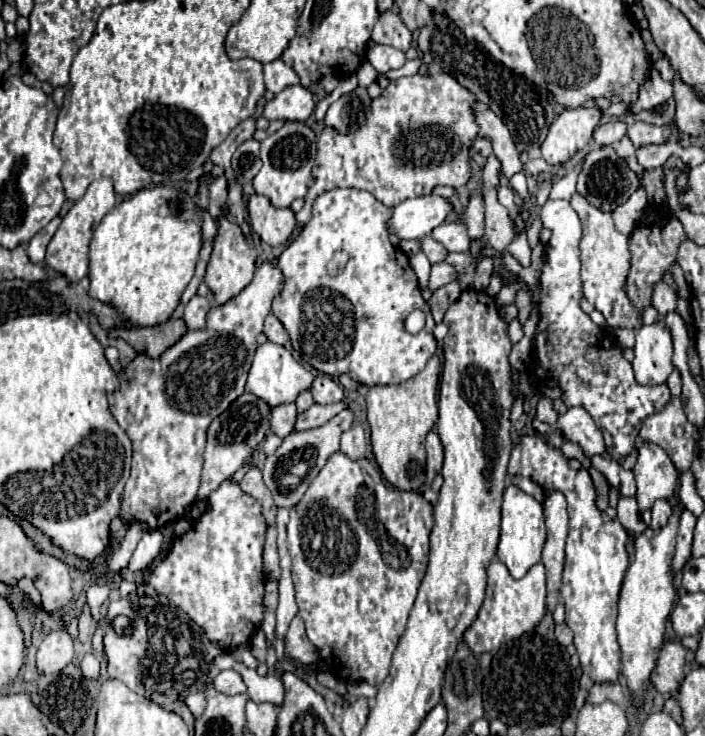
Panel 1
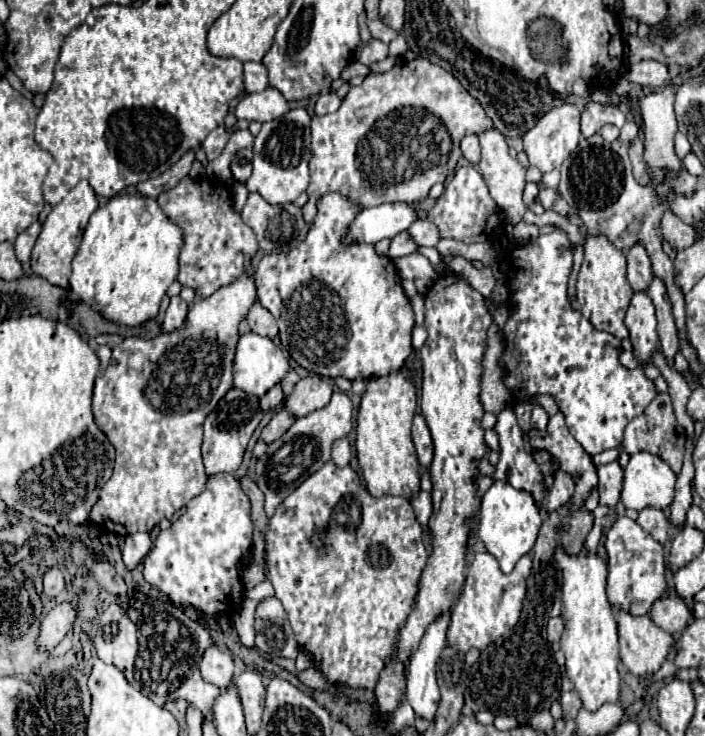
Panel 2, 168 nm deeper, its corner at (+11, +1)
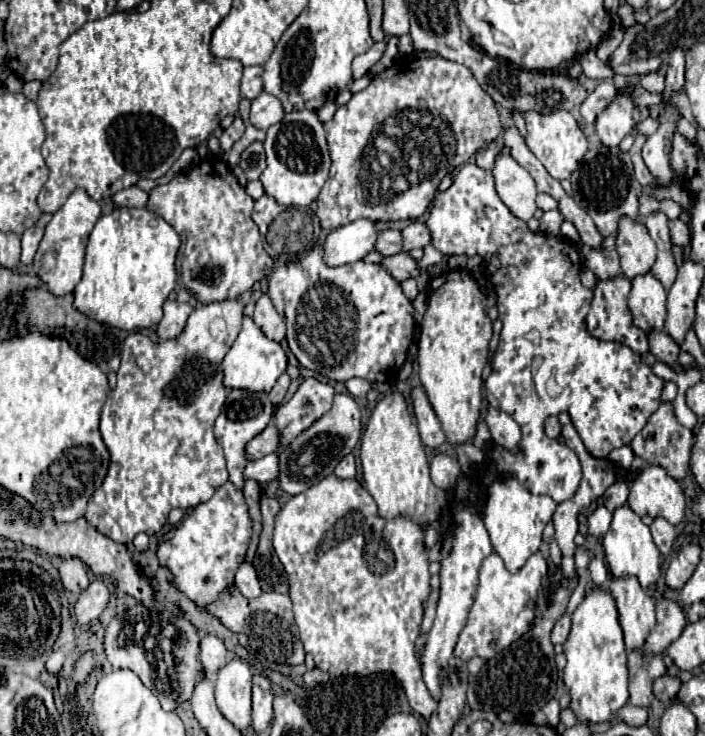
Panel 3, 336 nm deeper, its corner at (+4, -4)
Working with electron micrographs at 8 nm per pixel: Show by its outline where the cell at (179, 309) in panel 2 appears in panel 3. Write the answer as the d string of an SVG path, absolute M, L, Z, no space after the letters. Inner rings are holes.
M167 300L163 304L163 320L159 322L157 326L157 336L161 340L171 340L171 338L177 338L183 328L185 328L185 322L189 318L189 314L193 312L193 308L189 304L181 304L177 300Z

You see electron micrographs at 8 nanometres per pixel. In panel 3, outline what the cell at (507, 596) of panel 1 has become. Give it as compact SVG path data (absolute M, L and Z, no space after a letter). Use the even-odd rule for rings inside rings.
M537 550L525 566L511 574L499 554L489 554L481 568L479 568L479 588L475 594L475 602L469 610L469 618L465 628L459 634L457 646L455 646L455 656L461 660L471 660L475 656L489 660L493 658L503 646L509 646L511 642L519 640L525 632L531 630L533 620L535 620L535 604L537 604L537 594L541 588L543 574L547 572L547 558L543 556L541 550Z

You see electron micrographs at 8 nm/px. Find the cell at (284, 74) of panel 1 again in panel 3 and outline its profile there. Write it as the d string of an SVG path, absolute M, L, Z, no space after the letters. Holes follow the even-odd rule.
M247 66L243 70L241 78L241 96L247 100L255 100L263 92L263 82L261 82L263 66Z

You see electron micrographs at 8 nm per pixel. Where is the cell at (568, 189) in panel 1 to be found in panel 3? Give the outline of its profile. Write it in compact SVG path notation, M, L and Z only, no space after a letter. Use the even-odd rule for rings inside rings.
M549 210L543 214L543 218L539 220L539 230L543 234L551 234L551 236L559 236L559 226L563 222L563 216L559 210Z

